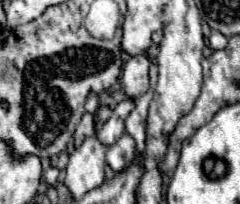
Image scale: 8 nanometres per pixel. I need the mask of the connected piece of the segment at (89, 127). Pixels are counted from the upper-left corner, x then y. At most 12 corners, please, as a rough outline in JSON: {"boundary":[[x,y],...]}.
{"boundary":[[85,113],[75,129],[75,147],[95,135],[95,115]]}

